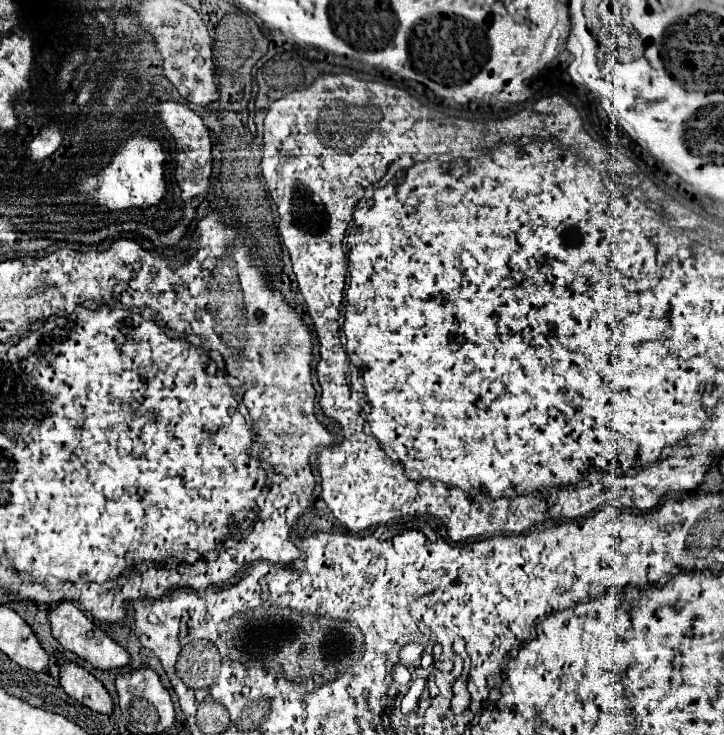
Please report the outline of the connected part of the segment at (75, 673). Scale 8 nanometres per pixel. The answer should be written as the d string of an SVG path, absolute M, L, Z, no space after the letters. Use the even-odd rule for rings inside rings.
M64 664L60 670L60 684L64 692L100 714L112 714L114 704L100 680L96 680L88 670L78 664Z

